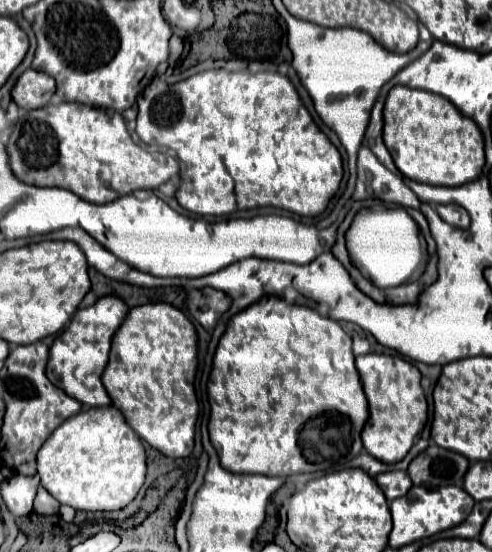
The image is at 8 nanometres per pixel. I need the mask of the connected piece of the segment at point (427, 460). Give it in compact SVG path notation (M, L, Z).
M430 445L408 465L408 475L412 485L424 485L428 489L436 489L440 485L456 485L462 487L462 477L468 471L470 461L454 451L440 449L438 445Z

